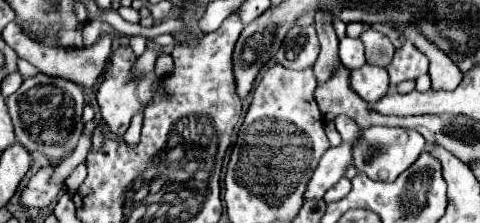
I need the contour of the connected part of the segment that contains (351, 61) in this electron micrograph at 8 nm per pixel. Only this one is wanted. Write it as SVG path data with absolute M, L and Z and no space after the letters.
M345 37L341 43L339 43L339 59L341 63L347 67L347 69L357 69L361 65L365 65L365 47L359 39L351 39L351 37Z

